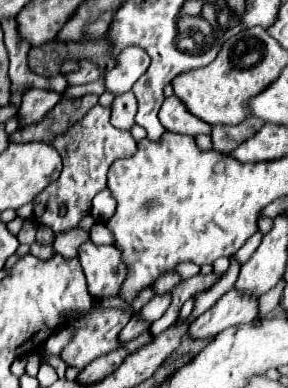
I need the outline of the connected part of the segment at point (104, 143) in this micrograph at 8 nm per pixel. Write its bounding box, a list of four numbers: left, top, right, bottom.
[33,105,137,233]

